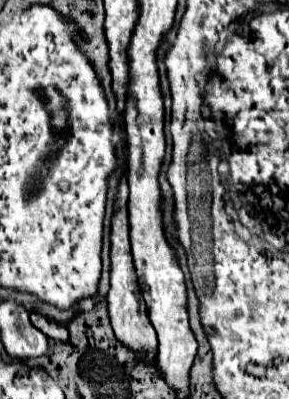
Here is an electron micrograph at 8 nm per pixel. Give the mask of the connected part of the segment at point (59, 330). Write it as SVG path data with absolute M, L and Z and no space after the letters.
M30 312L30 320L32 324L44 332L48 338L54 338L54 340L68 340L68 330L64 324L58 324L58 322L52 322L48 320L46 316L38 314L38 312Z

